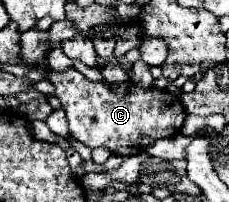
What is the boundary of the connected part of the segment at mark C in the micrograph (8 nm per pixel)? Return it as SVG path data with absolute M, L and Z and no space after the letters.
M73 67L65 71L47 71L45 79L55 87L55 97L67 111L69 133L91 149L107 147L115 155L137 155L153 141L177 135L185 121L181 99L157 87L141 87L133 81L119 85L89 81Z

